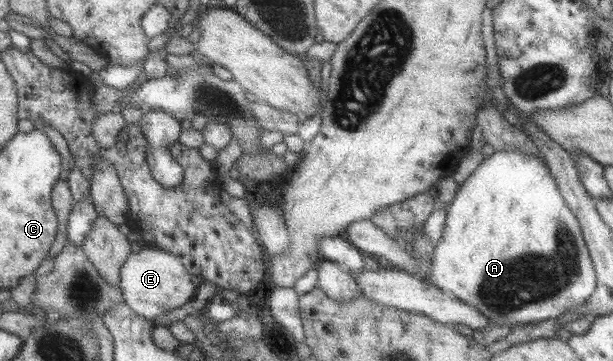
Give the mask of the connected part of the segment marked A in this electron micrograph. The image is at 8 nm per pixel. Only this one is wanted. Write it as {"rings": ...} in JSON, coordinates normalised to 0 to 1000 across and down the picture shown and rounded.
{"rings":[[[835,416],[834,421],[808,418],[796,440],[788,446],[767,490],[750,512],[742,548],[734,560],[729,582],[723,654],[715,681],[708,687],[705,709],[705,751],[698,767],[698,784],[716,795],[719,803],[736,809],[759,842],[773,848],[809,903],[838,903],[840,898],[858,898],[860,892],[879,892],[884,886],[909,884],[925,859],[951,845],[956,831],[971,809],[972,748],[958,676],[953,665],[940,593],[925,571],[917,546],[905,493],[889,454],[856,421]]]}

